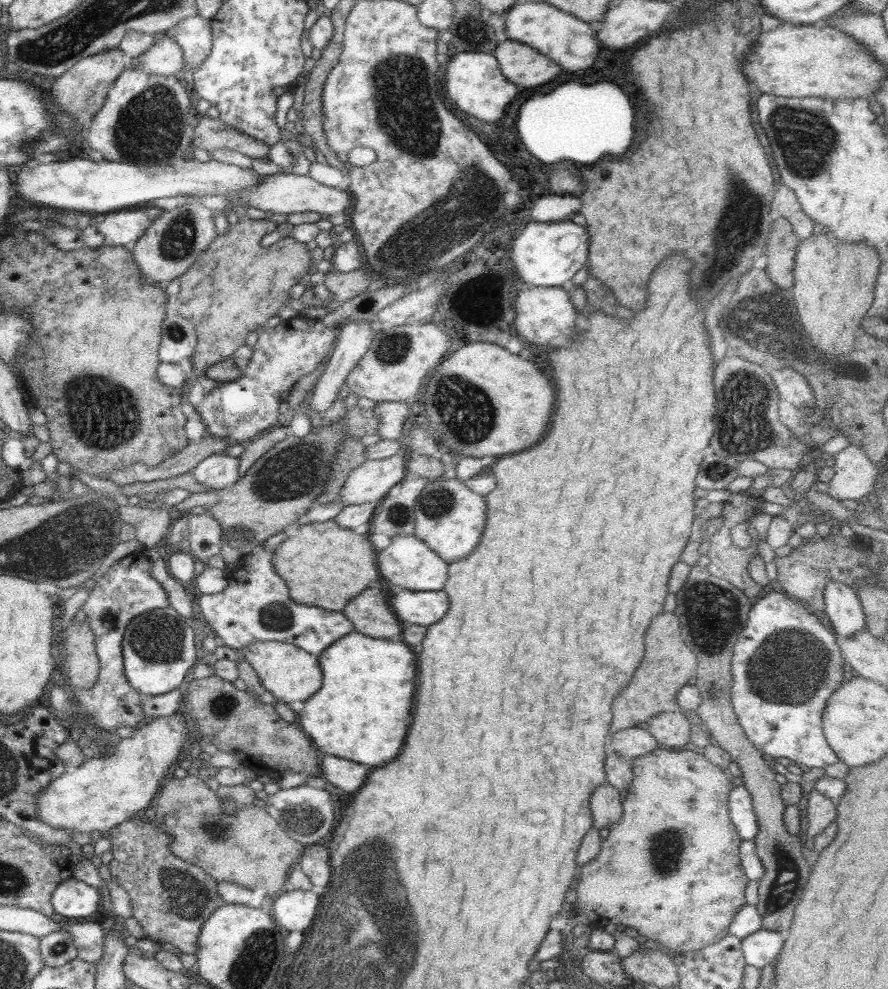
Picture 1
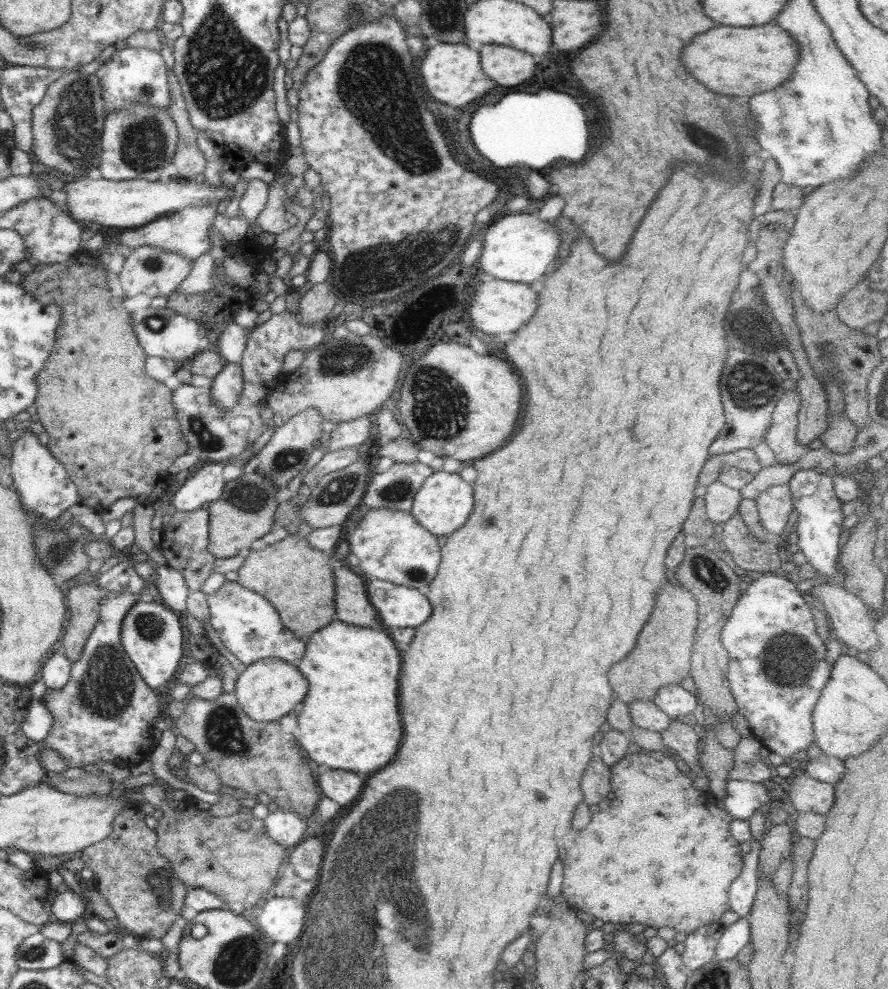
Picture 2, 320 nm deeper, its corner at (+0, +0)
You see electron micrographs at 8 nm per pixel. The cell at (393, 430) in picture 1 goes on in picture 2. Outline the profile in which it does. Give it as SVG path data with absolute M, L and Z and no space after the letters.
M362 416L358 419L339 422L336 428L325 436L330 441L326 450L334 452L349 446L358 446L360 442L364 444L374 429L372 420L372 416Z

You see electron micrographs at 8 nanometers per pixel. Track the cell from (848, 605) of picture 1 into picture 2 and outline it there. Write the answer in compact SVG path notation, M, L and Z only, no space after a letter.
M797 470L788 485L792 502L798 512L797 522L792 528L799 536L799 558L816 568L820 572L819 578L824 575L831 580L832 576L836 576L838 555L842 552L842 521L845 518L841 509L843 502L836 496L833 478L819 471Z

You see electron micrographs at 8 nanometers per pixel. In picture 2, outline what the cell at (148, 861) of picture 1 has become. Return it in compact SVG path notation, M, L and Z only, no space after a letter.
M122 811L112 822L112 834L81 852L80 860L92 869L96 889L113 908L123 933L152 940L161 939L176 922L185 927L187 922L180 914L189 888L176 879L170 861L160 855L157 832L148 828L143 815Z

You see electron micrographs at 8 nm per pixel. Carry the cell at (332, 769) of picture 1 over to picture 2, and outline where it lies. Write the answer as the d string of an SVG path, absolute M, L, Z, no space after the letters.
M324 770L318 776L317 785L320 793L328 798L338 802L340 806L350 804L352 800L356 800L356 796L363 789L364 780L362 776L348 772L348 770Z

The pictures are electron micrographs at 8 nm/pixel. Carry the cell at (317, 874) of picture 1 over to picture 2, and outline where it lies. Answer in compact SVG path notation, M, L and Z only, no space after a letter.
M308 837L290 849L287 862L299 878L312 881L320 872L324 850L318 838Z

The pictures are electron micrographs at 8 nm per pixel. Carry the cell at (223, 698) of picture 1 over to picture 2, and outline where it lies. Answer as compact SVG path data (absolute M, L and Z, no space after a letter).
M233 692L220 693L214 700L202 700L189 697L184 701L184 713L172 720L172 724L180 730L180 734L194 744L195 751L202 754L204 765L216 771L217 777L224 786L237 789L246 801L252 803L257 800L257 794L264 792L271 798L271 802L282 811L294 811L296 815L307 819L314 812L316 802L320 800L320 788L316 778L312 776L310 766L306 764L306 752L296 744L294 736L284 734L279 721L258 722L252 720L240 706Z

